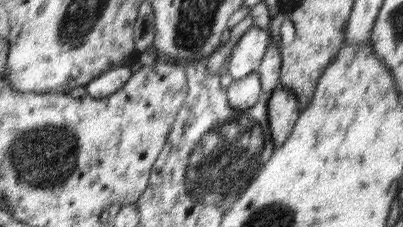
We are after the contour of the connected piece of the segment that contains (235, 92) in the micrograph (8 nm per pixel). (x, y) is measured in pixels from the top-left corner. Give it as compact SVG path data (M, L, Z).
M256 70L234 80L226 89L229 106L234 112L251 108L260 99L261 85Z

